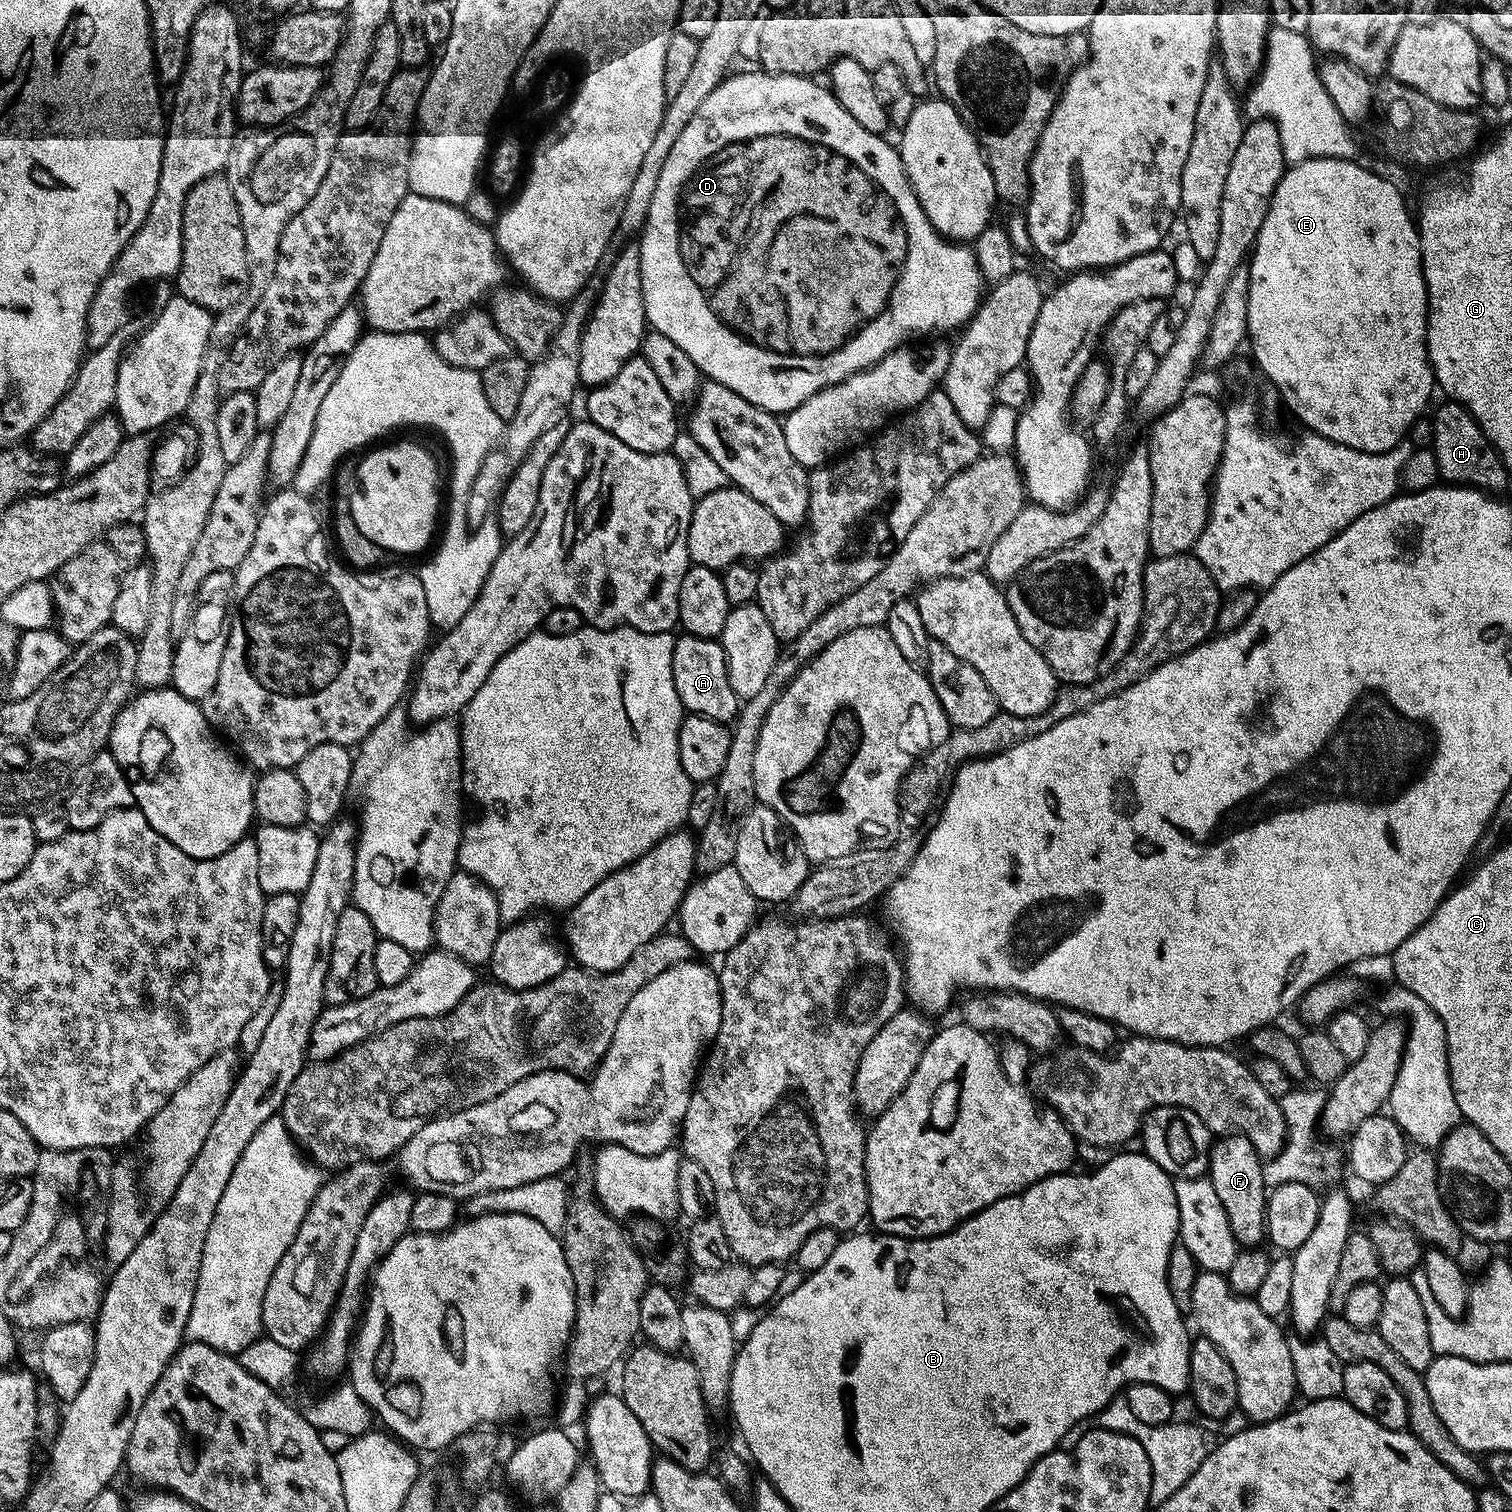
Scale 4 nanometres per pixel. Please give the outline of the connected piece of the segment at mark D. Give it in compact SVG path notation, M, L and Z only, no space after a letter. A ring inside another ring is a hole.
M763 70L755 71L740 72L737 74L736 80L734 78L735 75L729 74L725 76L723 82L708 95L706 102L702 102L702 106L698 106L697 112L694 113L694 118L690 118L690 123L686 126L686 130L682 130L682 134L678 137L678 142L674 142L674 146L670 149L670 154L666 157L666 163L662 166L662 174L658 174L658 186L654 189L654 198L656 200L650 202L648 222L644 224L643 233L638 240L640 257L642 258L642 294L644 295L644 314L647 323L655 331L666 334L666 338L673 340L681 350L686 350L686 354L690 354L694 366L698 366L707 379L734 390L734 394L742 394L742 398L751 400L754 406L766 408L773 414L787 414L793 412L798 406L802 406L811 396L818 394L823 388L829 388L832 384L837 384L846 378L850 378L855 372L860 372L864 368L870 368L872 365L877 364L881 356L890 354L897 346L903 345L907 341L904 339L911 332L954 331L953 333L955 333L957 330L963 329L982 303L982 297L986 292L986 281L984 273L981 272L976 261L975 251L967 243L956 242L956 252L932 252L932 244L942 243L945 237L936 232L934 226L928 223L926 214L910 186L910 178L906 174L899 151L893 145L891 148L884 141L884 138L879 139L877 135L867 135L868 133L865 129L862 126L858 126L858 122L854 122L854 118L850 118L850 114L846 114L846 110L842 110L842 106L835 100L831 91L825 85L823 88L822 85L815 84L817 82L815 79L806 76L774 74ZM900 280L904 284L909 284L912 287L912 292L900 292L897 296L892 296L892 291L899 286Z

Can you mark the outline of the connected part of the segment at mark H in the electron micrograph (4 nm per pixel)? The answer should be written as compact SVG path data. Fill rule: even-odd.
M1444 402L1436 413L1431 413L1430 419L1434 426L1434 442L1431 450L1437 462L1437 470L1439 479L1444 482L1451 482L1456 486L1471 486L1481 489L1489 494L1500 494L1510 480L1510 474L1506 470L1506 466L1500 460L1500 455L1496 452L1496 447L1488 441L1486 434L1478 426L1478 422L1468 411L1464 409L1463 404L1455 402Z

